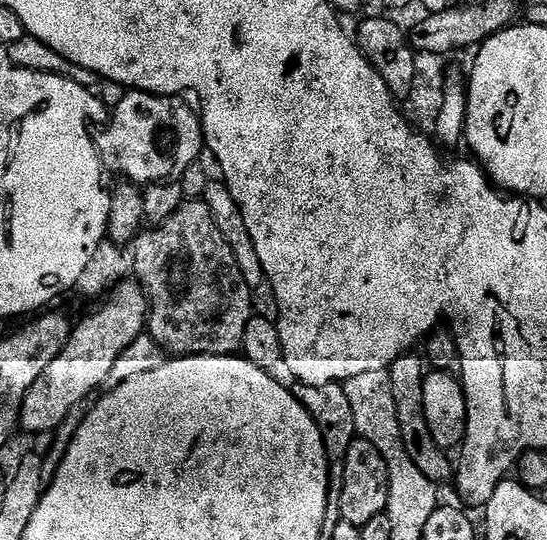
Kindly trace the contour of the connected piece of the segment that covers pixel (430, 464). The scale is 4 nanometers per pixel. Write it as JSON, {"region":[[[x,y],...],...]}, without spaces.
{"region":[[[406,353],[387,368],[391,377],[391,389],[395,393],[395,413],[399,417],[399,433],[407,449],[407,457],[415,461],[415,467],[433,483],[444,485],[455,475],[454,460],[449,460],[450,452],[435,441],[431,435],[431,425],[427,425],[427,409],[423,399],[423,385],[427,374],[427,363],[420,354]]]}

